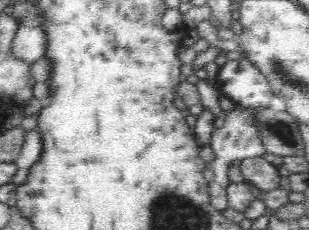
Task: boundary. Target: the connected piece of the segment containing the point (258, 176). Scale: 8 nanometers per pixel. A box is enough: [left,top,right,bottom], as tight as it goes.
[239,157,281,191]

